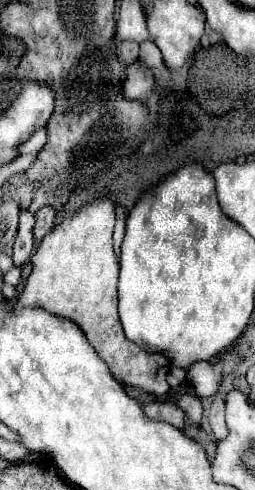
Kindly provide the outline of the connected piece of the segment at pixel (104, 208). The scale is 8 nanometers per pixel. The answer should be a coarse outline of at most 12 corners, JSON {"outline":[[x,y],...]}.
{"outline":[[114,203],[54,225],[18,307],[74,321],[110,373],[168,393],[118,317]]}

